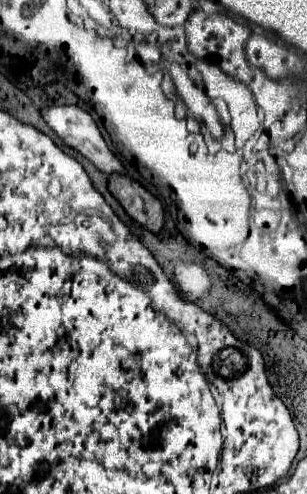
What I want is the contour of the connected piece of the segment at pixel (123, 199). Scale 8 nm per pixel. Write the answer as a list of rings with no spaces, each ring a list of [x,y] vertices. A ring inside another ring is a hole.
[[[111,175],[109,191],[123,205],[127,215],[133,221],[137,221],[141,227],[149,229],[155,235],[159,235],[163,231],[163,227],[165,227],[163,205],[141,183],[133,181],[129,177],[123,177],[123,175]]]

